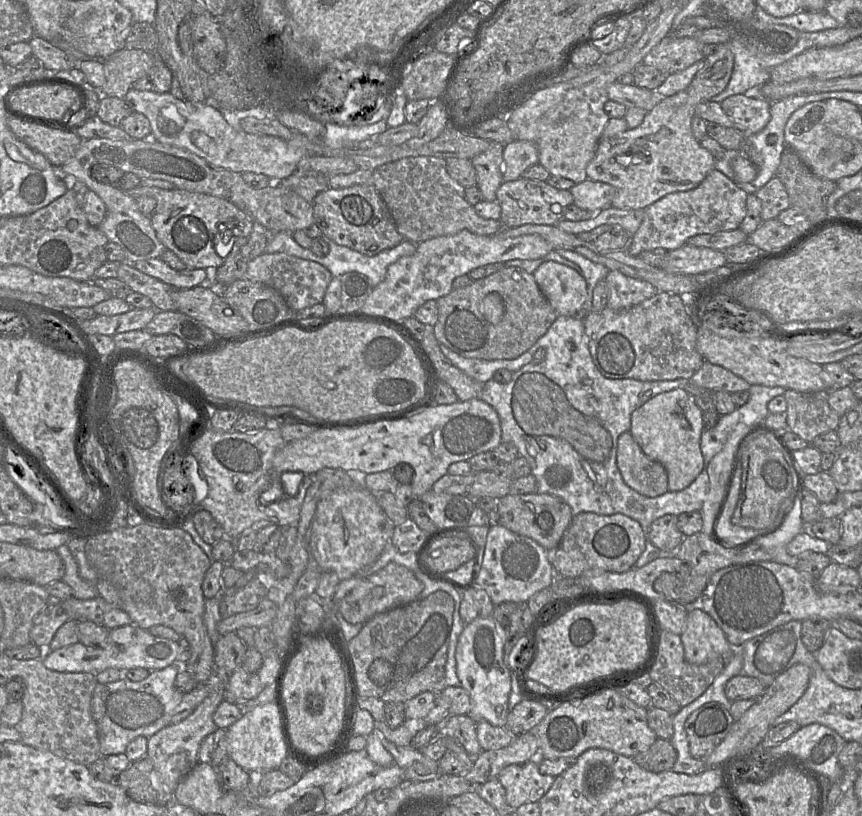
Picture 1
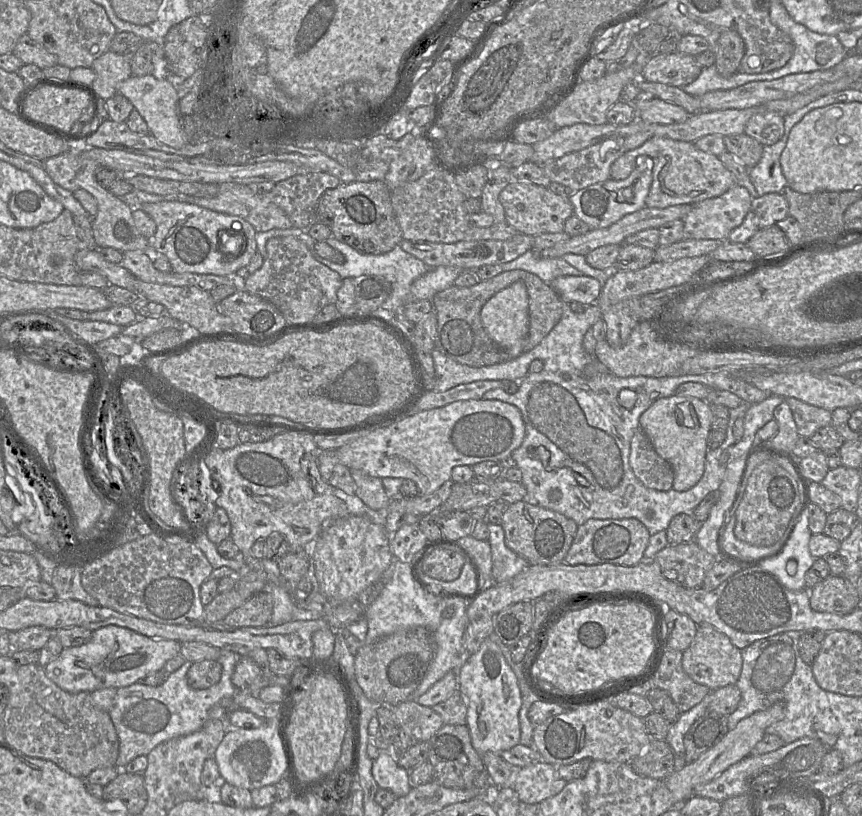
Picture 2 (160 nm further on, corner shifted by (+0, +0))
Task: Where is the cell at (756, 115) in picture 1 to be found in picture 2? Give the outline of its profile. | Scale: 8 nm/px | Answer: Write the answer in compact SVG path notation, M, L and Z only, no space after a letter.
M771 111L754 115L745 127L745 133L763 146L778 142L784 130L784 117Z

